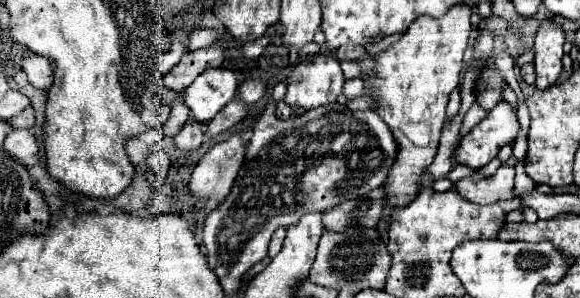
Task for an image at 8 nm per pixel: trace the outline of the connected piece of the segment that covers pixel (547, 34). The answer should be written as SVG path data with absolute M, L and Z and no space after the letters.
M544 21L534 39L534 65L536 65L536 89L544 91L556 85L562 75L562 45L564 31L554 21Z

